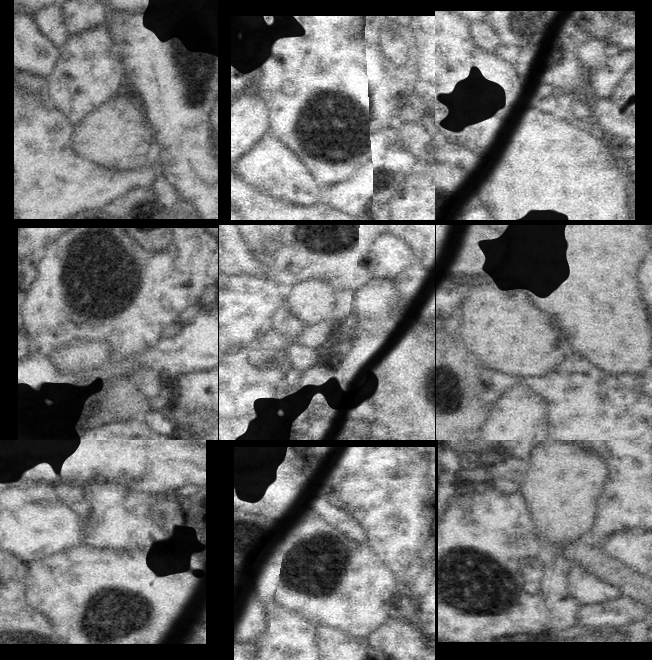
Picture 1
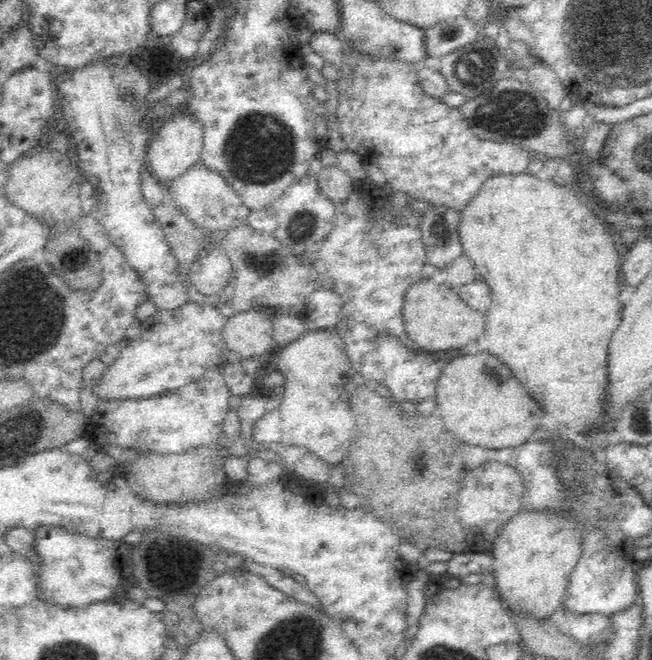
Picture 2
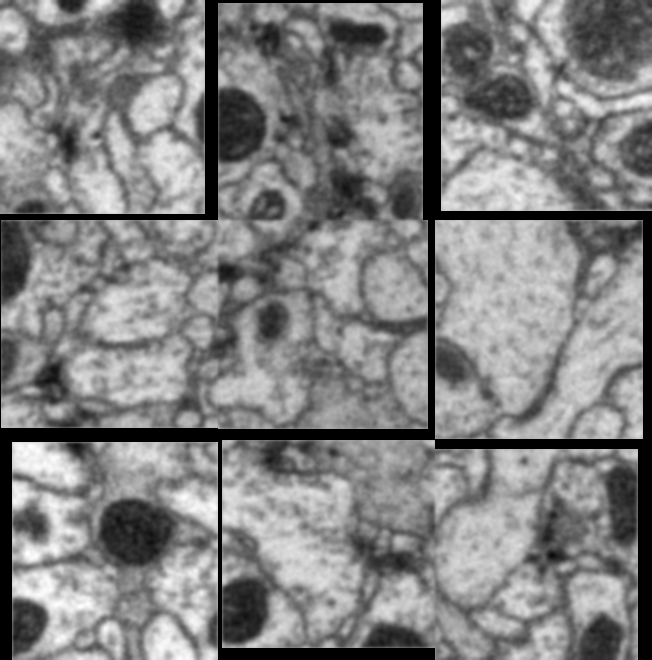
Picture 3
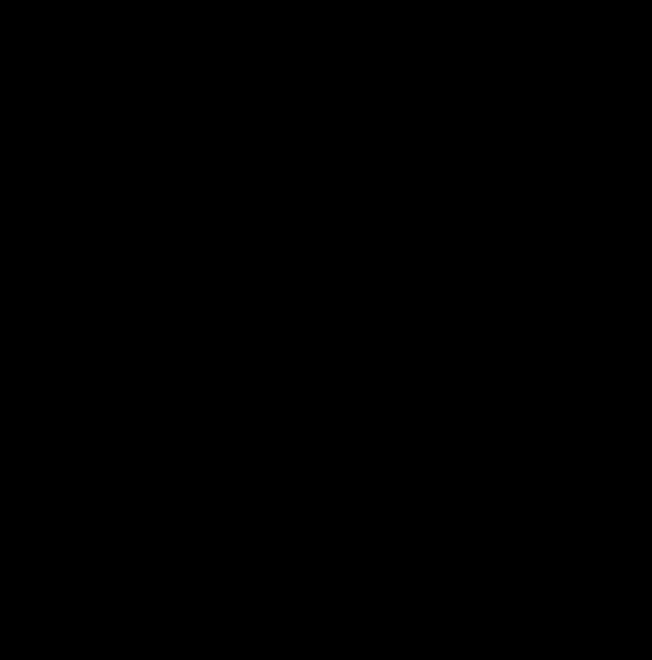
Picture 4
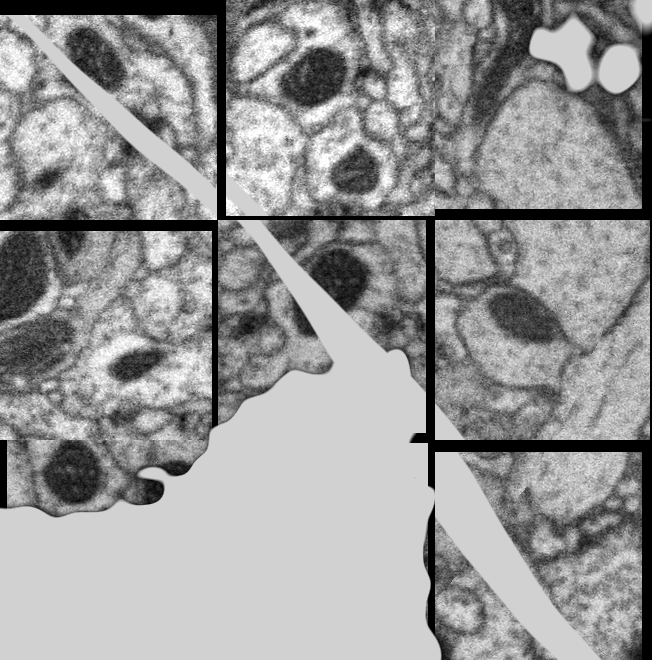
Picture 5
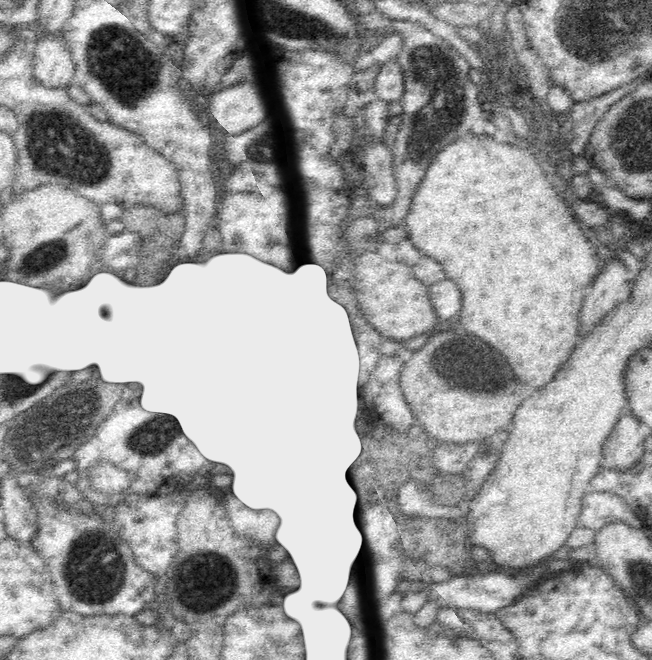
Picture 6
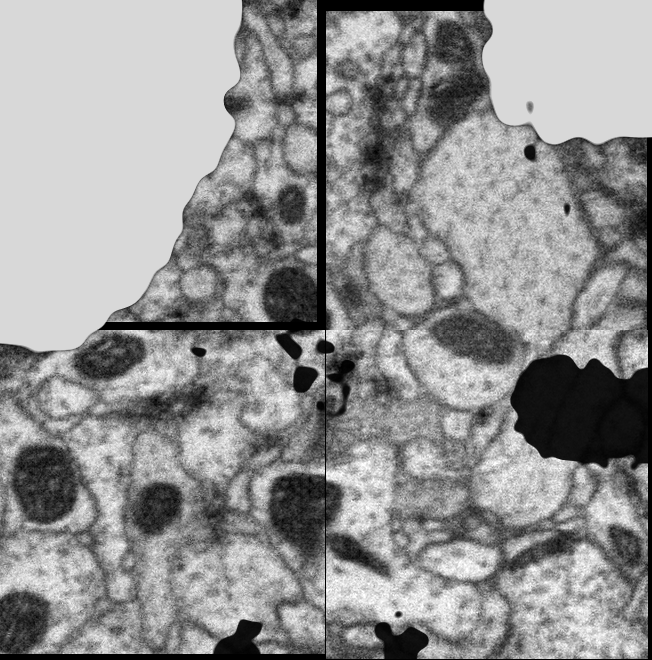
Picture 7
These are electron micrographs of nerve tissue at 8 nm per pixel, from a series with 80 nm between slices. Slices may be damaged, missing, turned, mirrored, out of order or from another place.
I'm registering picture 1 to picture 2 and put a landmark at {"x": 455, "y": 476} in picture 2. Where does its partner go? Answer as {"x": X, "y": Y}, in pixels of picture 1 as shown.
{"x": 484, "y": 406}

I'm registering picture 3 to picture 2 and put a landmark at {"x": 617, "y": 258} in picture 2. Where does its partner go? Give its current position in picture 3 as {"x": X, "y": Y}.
{"x": 580, "y": 259}

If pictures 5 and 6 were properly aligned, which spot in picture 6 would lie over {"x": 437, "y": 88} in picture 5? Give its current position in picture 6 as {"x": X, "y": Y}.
{"x": 359, "y": 161}

